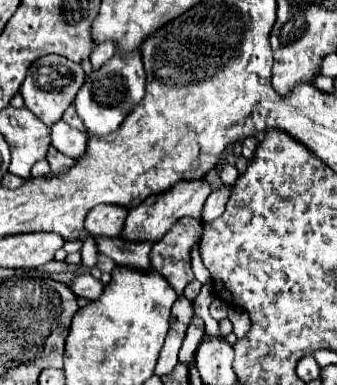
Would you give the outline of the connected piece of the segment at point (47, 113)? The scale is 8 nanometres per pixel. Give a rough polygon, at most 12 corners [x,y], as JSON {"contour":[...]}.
{"contour":[[43,55],[19,93],[45,125],[61,119],[83,83],[79,63]]}

